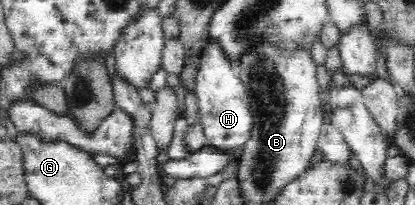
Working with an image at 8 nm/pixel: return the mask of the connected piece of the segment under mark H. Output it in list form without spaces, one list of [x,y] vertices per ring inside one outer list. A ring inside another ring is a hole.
[[[208,38],[208,42],[202,46],[202,52],[198,54],[194,93],[207,145],[217,150],[239,152],[250,140],[253,115],[235,63],[226,56],[220,43],[211,38]]]

